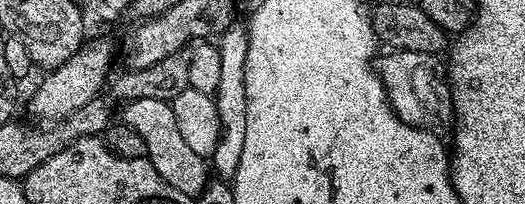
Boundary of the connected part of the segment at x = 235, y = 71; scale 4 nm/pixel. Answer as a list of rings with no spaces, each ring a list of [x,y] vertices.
[[[233,24],[218,35],[217,45],[221,52],[221,84],[217,84],[214,100],[217,104],[217,116],[221,120],[221,132],[217,148],[209,155],[210,165],[220,179],[234,179],[237,164],[241,164],[241,151],[245,149],[245,56],[247,55],[247,32],[242,25]]]

